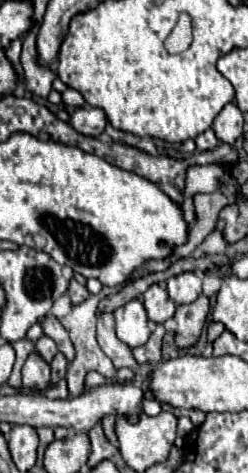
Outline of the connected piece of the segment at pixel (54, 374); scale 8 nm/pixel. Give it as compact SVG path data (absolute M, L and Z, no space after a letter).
M57 352L51 362L51 380L57 384L61 378L65 378L65 370L67 370L67 358L61 352Z

